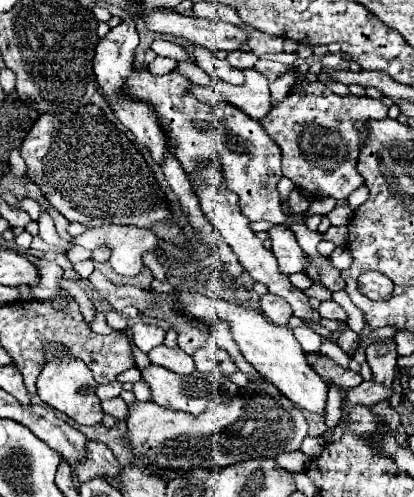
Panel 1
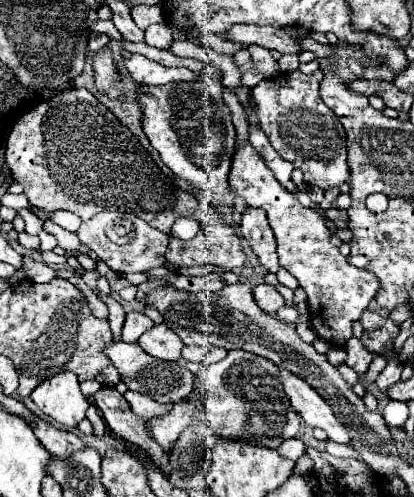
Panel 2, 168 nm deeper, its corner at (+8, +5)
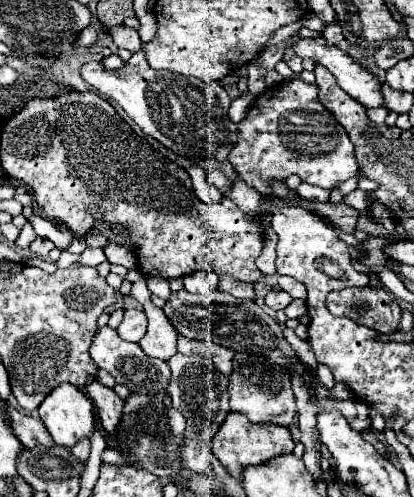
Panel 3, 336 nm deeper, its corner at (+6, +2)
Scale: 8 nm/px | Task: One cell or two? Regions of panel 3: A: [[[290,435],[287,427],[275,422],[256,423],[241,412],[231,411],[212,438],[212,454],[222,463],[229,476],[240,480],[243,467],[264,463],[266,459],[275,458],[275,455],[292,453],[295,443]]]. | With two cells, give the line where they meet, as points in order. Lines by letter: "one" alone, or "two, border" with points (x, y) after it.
A: one

